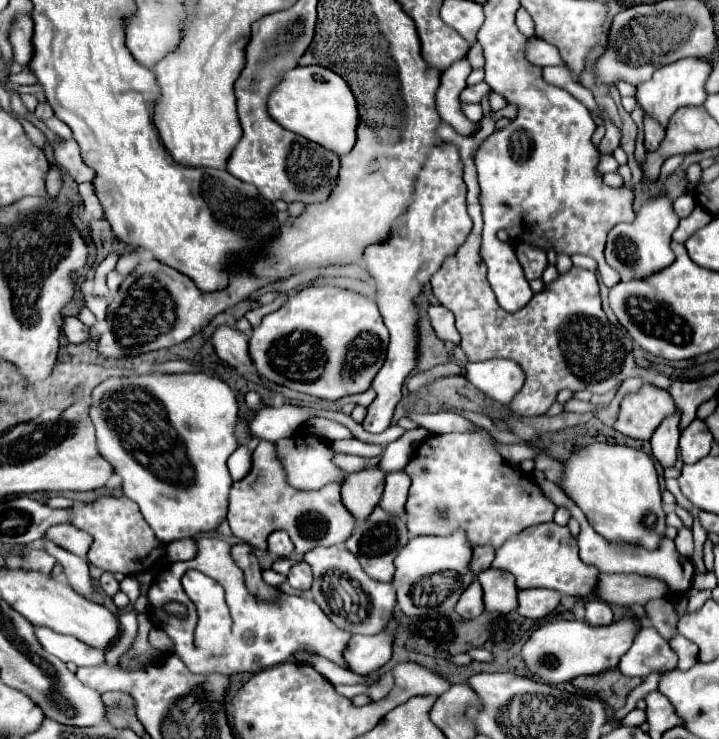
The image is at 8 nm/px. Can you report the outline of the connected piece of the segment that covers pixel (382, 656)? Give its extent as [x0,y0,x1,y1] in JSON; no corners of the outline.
[342,629,394,675]

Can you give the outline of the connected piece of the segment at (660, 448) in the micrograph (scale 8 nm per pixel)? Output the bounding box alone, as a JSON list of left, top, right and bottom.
[650,413,680,467]

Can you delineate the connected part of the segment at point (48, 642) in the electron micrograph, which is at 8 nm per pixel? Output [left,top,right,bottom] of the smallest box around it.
[36,627,104,667]

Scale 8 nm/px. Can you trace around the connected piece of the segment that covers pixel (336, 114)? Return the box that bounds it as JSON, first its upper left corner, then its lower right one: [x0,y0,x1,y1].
[268,65,358,157]

